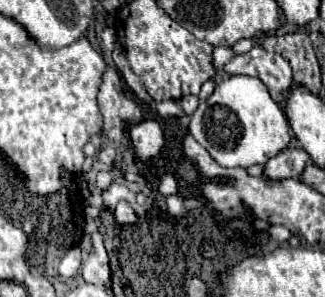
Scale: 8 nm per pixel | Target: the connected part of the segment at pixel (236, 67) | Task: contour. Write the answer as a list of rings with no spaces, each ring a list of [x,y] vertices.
[[[254,46],[250,52],[242,56],[234,56],[226,66],[226,74],[246,74],[260,78],[276,104],[284,106],[288,98],[288,90],[294,84],[292,80],[292,68],[286,58],[282,58],[276,52],[268,52],[262,46]]]

